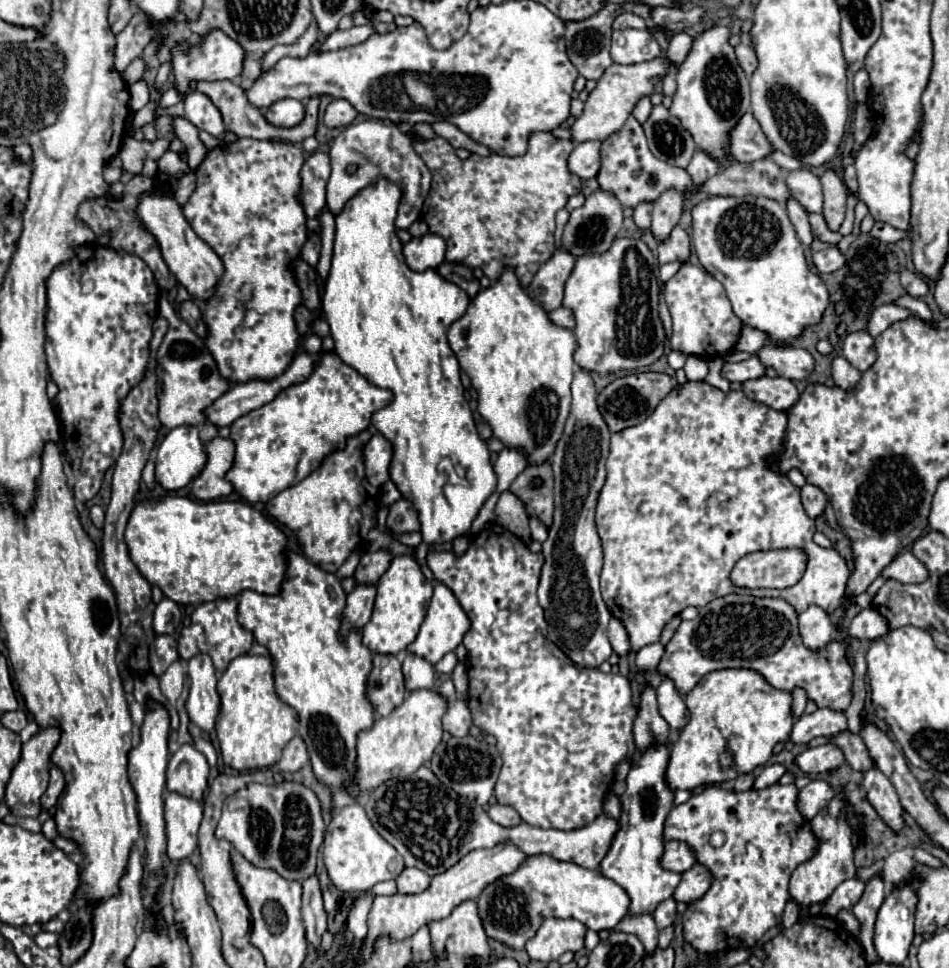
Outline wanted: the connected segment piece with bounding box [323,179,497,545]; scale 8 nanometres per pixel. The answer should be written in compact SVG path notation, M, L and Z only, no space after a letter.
M379 179L379 183L359 191L359 195L355 195L355 199L347 203L343 213L335 217L335 249L323 293L323 311L331 327L331 337L335 341L335 353L349 367L355 367L369 383L375 383L377 387L389 389L393 393L393 401L387 407L375 411L371 415L371 423L393 445L389 475L395 487L401 491L401 495L407 501L411 501L417 509L423 543L435 545L457 539L461 533L469 529L469 521L477 517L457 513L453 515L457 503L453 507L449 499L445 499L443 487L447 481L439 481L437 463L443 457L451 457L457 473L463 473L463 477L469 479L469 489L473 489L473 493L479 493L483 499L487 499L495 491L497 479L491 465L491 453L477 435L473 413L465 403L463 385L459 377L461 367L445 339L445 329L465 315L469 307L469 297L465 291L459 291L455 283L447 283L437 271L427 269L417 273L405 265L401 251L403 245L397 239L393 225L397 217L399 199L399 187L387 183L387 179Z

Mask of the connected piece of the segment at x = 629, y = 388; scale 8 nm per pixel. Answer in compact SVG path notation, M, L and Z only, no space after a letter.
M633 373L627 377L619 377L613 383L609 383L597 397L597 405L599 411L605 419L605 423L609 425L611 433L617 433L625 427L633 427L639 425L641 421L645 421L655 407L659 405L661 399L667 397L667 393L677 385L677 379L665 375L665 373Z

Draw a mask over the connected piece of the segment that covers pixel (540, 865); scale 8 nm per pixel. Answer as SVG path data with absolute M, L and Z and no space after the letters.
M527 855L525 861L517 867L517 871L503 875L495 879L491 885L487 885L479 895L477 895L477 913L483 923L483 929L489 939L495 939L503 945L507 945L513 951L525 949L525 943L533 939L537 929L541 927L543 919L547 917L557 917L557 919L577 919L581 921L587 929L601 931L601 929L611 929L615 927L629 911L629 897L627 893L611 879L599 875L599 871L579 867L575 863L559 861L553 859L551 855Z

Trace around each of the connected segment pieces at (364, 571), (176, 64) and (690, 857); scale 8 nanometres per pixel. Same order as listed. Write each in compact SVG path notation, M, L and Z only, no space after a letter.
M389 551L365 553L365 557L361 557L361 561L355 569L355 575L353 575L355 583L375 585L379 581L379 577L383 575L383 571L387 571L391 559L393 559L393 553L389 553Z
M211 29L205 37L197 39L195 43L179 43L177 47L171 49L171 65L173 65L173 73L175 73L175 81L177 81L177 89L181 93L189 93L191 89L187 87L187 83L191 83L191 79L233 79L243 71L243 63L245 63L245 49L233 41L231 37L227 37L221 29Z
M667 841L665 843L665 853L661 859L661 865L665 869L675 871L675 873L685 873L695 863L697 863L697 857L687 843L683 843L683 841Z

